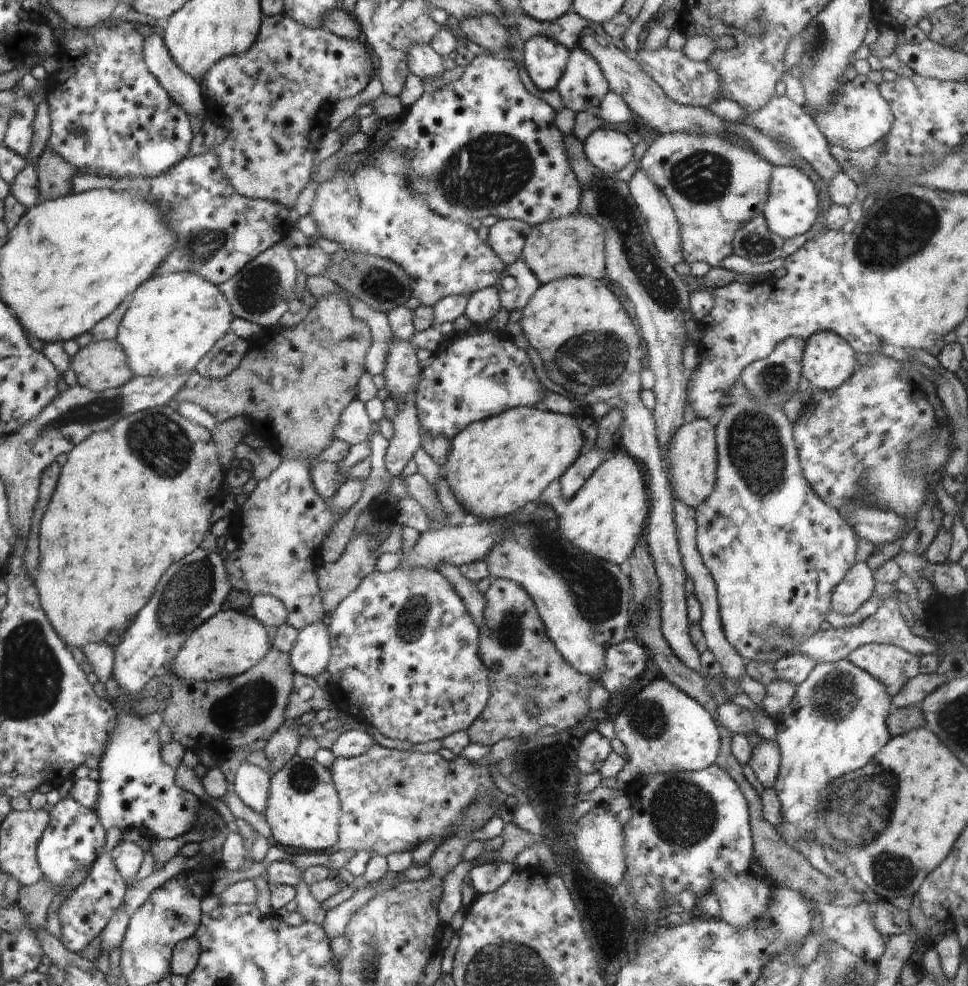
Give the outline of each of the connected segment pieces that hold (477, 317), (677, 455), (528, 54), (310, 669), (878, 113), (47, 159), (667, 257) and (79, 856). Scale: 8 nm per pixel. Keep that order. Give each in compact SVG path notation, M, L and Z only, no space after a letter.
M496 286L486 287L468 296L464 315L471 324L484 324L494 318L501 308L499 290Z
M706 419L684 423L670 438L666 450L671 488L676 499L695 509L712 494L717 482L717 444L715 427Z
M536 35L522 46L521 62L530 80L540 90L552 90L559 83L569 59L569 50L555 40Z
M322 622L301 628L289 652L294 672L311 679L320 676L326 670L331 656L327 626Z
M857 75L853 80L847 81L843 90L835 97L835 102L826 111L809 109L808 114L830 145L841 146L852 152L859 152L862 148L878 143L890 130L893 121L888 103L866 75Z
M45 147L37 158L37 173L42 200L57 199L70 194L76 168L64 157Z
M638 169L627 183L660 256L669 265L678 264L683 260L681 230L668 198L642 169Z
M64 796L50 810L51 820L37 847L37 860L47 879L56 886L66 886L70 874L92 866L92 862L104 855L104 829L94 809L84 808L78 801Z

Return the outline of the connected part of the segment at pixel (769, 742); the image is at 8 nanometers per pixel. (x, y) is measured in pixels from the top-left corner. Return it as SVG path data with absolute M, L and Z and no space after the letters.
M761 738L752 748L749 766L765 789L774 789L781 763L780 755L778 743L774 739Z

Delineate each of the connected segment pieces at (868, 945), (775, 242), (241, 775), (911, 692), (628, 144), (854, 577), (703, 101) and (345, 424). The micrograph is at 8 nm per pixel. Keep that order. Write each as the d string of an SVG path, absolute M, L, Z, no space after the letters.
M820 900L820 902L817 902L817 908L821 914L821 923L819 929L816 932L812 932L795 953L793 962L798 968L804 968L816 958L818 951L820 951L820 942L826 937L865 961L876 963L878 958L882 956L885 951L886 938L873 925L870 903L862 900L862 902L854 905L838 906L836 903Z
M760 213L741 225L734 235L732 250L736 256L742 256L754 264L762 264L782 256L784 241L782 237L770 232L764 215Z
M242 763L233 780L235 793L254 812L263 814L267 807L270 779L268 771L251 763Z
M918 673L911 678L905 687L897 695L891 697L893 708L913 707L919 705L927 694L930 694L937 686L945 683L947 678L938 673L922 674Z
M610 127L594 130L583 142L586 158L597 170L619 172L633 160L635 139Z
M854 563L836 585L831 596L831 610L840 614L852 614L871 596L874 577L866 563Z
M643 38L640 41L640 48L634 53L633 60L636 60L640 68L655 80L656 84L665 92L666 97L670 97L674 102L681 105L690 105L693 107L707 108L707 106L721 96L721 87L719 86L718 73L710 68L707 61L694 62L680 50L670 49L669 47L660 50L651 51L645 44Z
M354 399L341 412L341 419L335 428L334 438L343 440L349 445L369 440L372 420L369 418L365 403Z

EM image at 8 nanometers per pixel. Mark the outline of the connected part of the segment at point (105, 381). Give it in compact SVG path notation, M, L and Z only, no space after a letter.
M116 339L91 341L71 358L70 368L77 375L76 384L96 392L118 388L133 377Z

